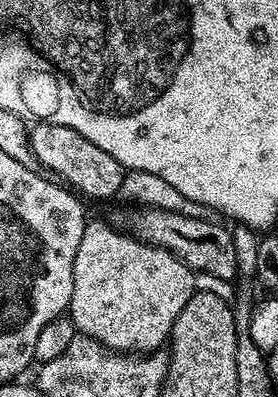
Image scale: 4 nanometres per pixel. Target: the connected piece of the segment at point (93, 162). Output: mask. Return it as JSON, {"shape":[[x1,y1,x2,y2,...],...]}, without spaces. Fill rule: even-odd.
{"shape":[[38,122,29,129,30,149,35,161,51,177,57,178,63,185,69,186,79,197,91,196,94,200,106,200,109,196,118,196,122,191,124,169,108,150,100,150,96,142,88,142,84,134,68,126]]}

